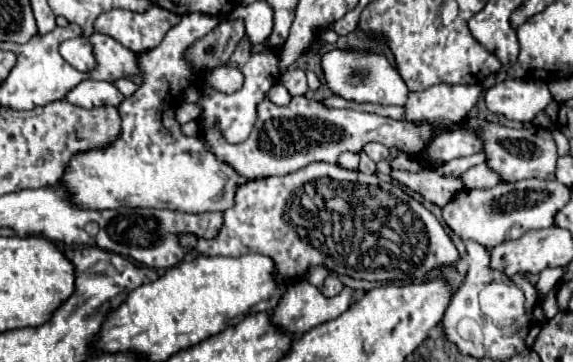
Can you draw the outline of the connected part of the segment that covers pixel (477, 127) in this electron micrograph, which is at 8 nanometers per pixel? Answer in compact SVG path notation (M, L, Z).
M465 117L459 123L453 123L449 127L439 127L443 131L457 131L467 129L473 133L479 133L479 139L483 141L483 153L489 169L493 169L503 181L515 183L521 179L553 179L555 175L555 163L557 163L557 147L553 141L553 135L549 131L541 131L541 127L523 127L523 129L509 129L497 123L491 123L487 119L479 117Z

